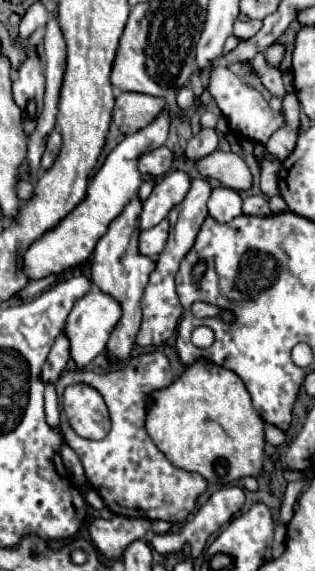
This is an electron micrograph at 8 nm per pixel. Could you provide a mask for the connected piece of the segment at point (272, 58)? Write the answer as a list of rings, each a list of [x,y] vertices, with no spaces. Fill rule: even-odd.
[[[281,41],[269,45],[269,49],[265,49],[265,61],[267,61],[267,65],[279,69],[279,65],[281,65],[281,61],[283,61],[283,57],[285,57],[285,51],[287,51],[287,49],[285,49],[285,45],[283,45]]]

